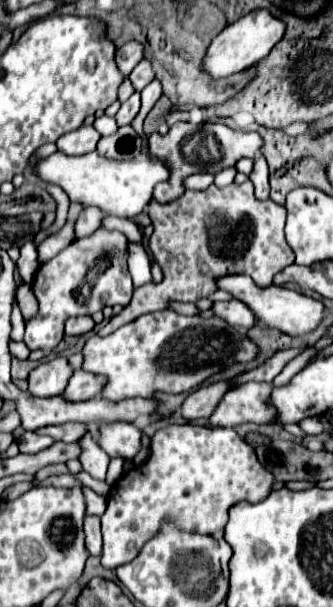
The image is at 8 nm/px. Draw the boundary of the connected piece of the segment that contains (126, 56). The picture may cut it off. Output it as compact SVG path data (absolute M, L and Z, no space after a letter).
M126 43L116 51L116 67L124 77L130 75L130 71L140 63L142 59L142 45L140 43Z

